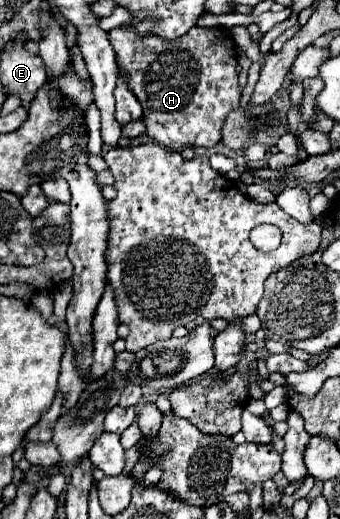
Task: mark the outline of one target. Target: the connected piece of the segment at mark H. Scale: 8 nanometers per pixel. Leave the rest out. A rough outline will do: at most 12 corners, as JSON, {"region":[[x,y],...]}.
{"region":[[221,27],[107,35],[149,139],[211,149],[241,101]]}

